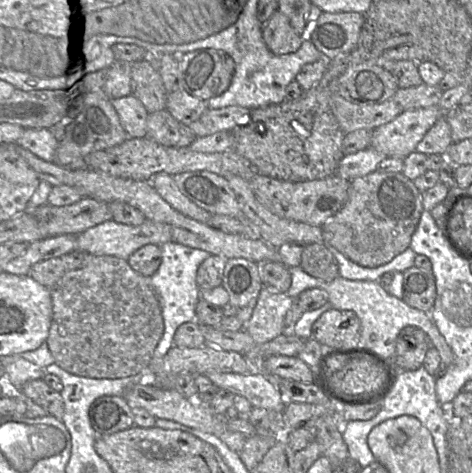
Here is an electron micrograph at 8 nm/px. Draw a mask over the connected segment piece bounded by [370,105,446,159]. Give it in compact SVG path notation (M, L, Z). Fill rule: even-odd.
M439 105L405 110L372 131L370 147L386 158L404 159L445 113Z

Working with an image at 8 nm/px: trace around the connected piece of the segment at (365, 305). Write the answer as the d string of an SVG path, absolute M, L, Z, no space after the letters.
M339 275L331 282L324 283L323 287L318 288L324 288L327 291L328 302L332 308L351 310L356 314L360 320L359 345L374 352L383 360L393 363L396 351L396 338L404 328L415 326L427 333L431 340L431 345L439 352L444 367L452 364L454 354L432 321L430 312L423 312L407 305L402 299L385 291L377 281L349 280Z

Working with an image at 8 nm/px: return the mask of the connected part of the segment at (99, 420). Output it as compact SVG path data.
M102 396L89 407L89 420L98 436L111 435L134 425L132 407L122 396Z

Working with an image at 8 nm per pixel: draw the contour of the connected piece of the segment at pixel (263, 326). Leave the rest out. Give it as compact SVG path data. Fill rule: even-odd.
M263 286L251 318L245 325L254 345L261 345L284 333L285 316L293 302L287 293Z

